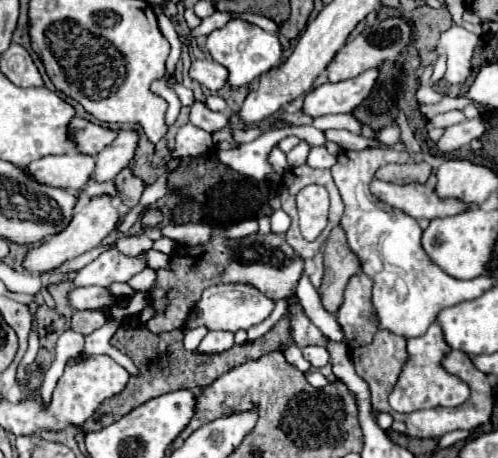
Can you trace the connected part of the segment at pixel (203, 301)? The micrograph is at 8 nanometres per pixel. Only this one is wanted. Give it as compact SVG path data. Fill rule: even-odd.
M217 284L203 292L195 308L189 312L189 316L183 320L183 332L205 326L207 330L247 330L259 322L263 322L275 308L275 302L269 300L265 294L261 294L257 288L247 284Z

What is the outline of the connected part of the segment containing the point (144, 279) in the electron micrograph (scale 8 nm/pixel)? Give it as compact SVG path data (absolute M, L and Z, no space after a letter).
M145 268L143 272L135 274L127 284L137 292L151 292L151 288L155 286L155 270Z

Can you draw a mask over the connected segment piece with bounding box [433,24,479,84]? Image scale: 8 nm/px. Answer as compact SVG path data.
M453 24L447 32L439 36L439 42L433 52L437 56L447 58L445 80L449 84L461 84L471 74L471 54L477 46L477 40L479 36L457 24Z

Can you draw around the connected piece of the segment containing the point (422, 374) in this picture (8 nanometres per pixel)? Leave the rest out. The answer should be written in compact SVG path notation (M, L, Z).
M431 324L423 336L407 340L407 352L409 352L409 362L405 364L399 382L395 384L389 396L389 406L395 412L409 414L423 408L461 406L469 398L469 386L461 382L457 376L451 376L441 368L441 358L449 352L449 346L445 344L439 324Z

